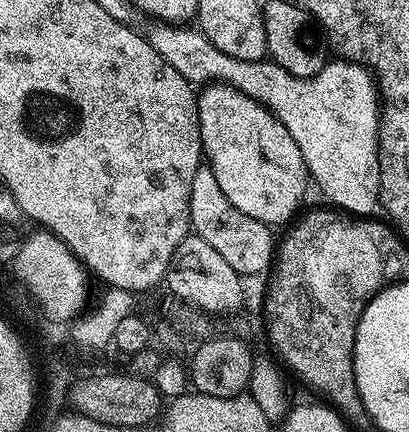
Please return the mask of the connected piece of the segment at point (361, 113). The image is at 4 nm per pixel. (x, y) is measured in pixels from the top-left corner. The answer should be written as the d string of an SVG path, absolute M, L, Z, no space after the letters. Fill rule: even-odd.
M158 23L148 33L151 47L184 79L188 79L195 87L207 83L223 83L236 86L242 93L256 99L266 106L284 127L288 127L288 135L296 139L296 147L300 147L300 155L306 164L306 172L318 184L318 189L327 197L331 206L351 215L370 215L373 209L379 208L378 184L380 183L380 167L378 166L378 119L380 101L375 80L370 71L360 64L341 59L327 60L315 77L294 77L275 61L241 61L232 59L232 55L224 55L220 47L212 47L210 40L197 28L177 27L172 23Z

